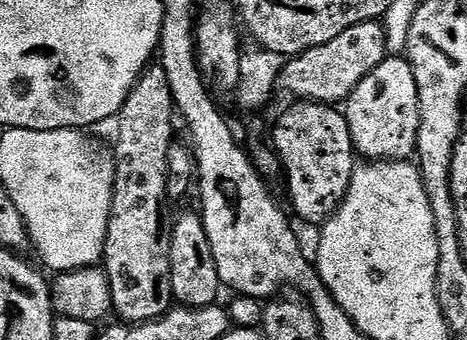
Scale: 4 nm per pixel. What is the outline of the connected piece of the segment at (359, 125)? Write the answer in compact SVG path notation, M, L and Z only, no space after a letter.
M389 55L385 57L382 63L378 63L378 67L374 67L374 71L370 71L370 75L366 75L366 79L362 79L362 83L358 83L356 90L349 95L346 104L343 106L342 112L346 119L346 123L350 127L352 147L361 158L367 159L368 161L407 161L415 154L416 140L418 139L418 123L420 122L418 83L414 83L414 71L410 67L410 63L403 56Z

